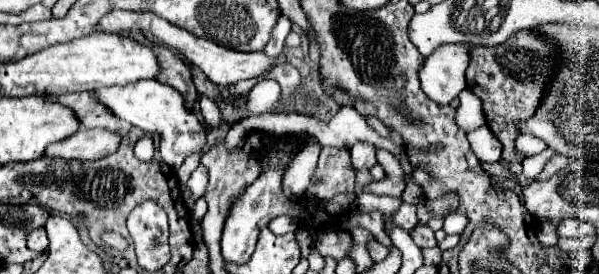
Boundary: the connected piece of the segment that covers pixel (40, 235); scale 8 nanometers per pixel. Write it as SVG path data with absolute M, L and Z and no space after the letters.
M34 229L30 235L28 235L28 247L36 253L44 253L48 249L48 235L46 235L46 229Z

